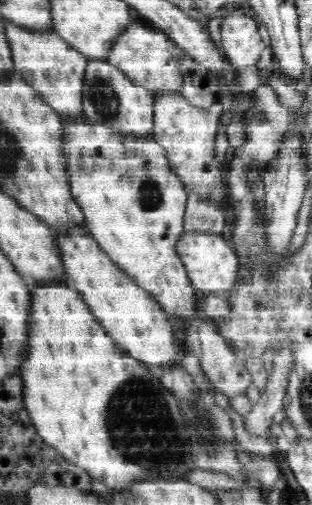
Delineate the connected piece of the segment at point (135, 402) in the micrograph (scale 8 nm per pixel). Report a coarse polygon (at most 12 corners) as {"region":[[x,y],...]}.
{"region":[[31,286],[38,435],[122,489],[192,468],[178,398],[81,293]]}

